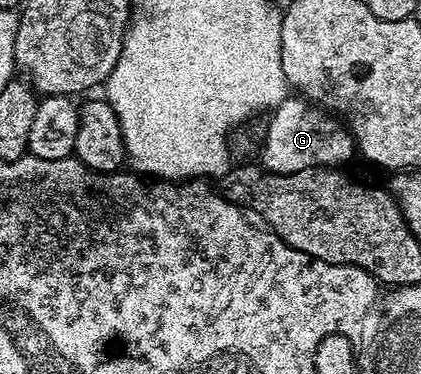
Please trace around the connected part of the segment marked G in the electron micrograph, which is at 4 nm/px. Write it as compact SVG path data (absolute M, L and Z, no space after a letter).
M288 98L273 109L271 116L274 117L269 117L266 125L266 140L262 143L260 153L261 163L267 172L303 172L305 168L342 166L345 160L356 156L356 145L349 131L331 113L315 106L305 98Z

